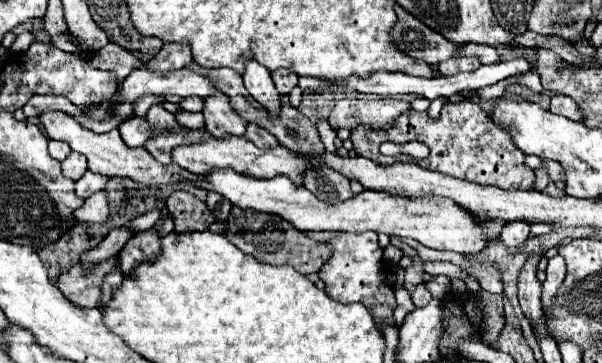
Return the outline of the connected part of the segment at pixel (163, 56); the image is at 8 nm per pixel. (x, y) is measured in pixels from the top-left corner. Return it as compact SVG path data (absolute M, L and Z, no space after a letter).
M163 44L157 58L151 62L141 62L141 68L153 70L153 72L169 72L169 70L181 70L193 62L191 48L187 44Z

